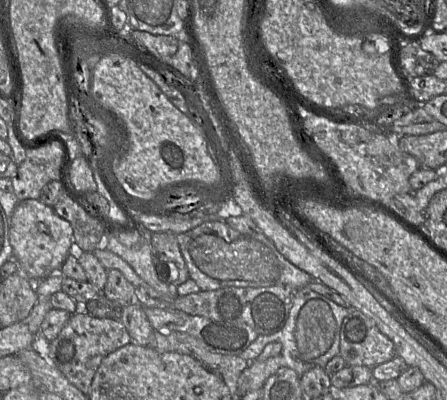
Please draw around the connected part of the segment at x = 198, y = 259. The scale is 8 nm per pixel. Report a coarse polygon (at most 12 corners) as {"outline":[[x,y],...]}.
{"outline":[[207,221],[176,235],[200,291],[305,287],[262,232]]}

